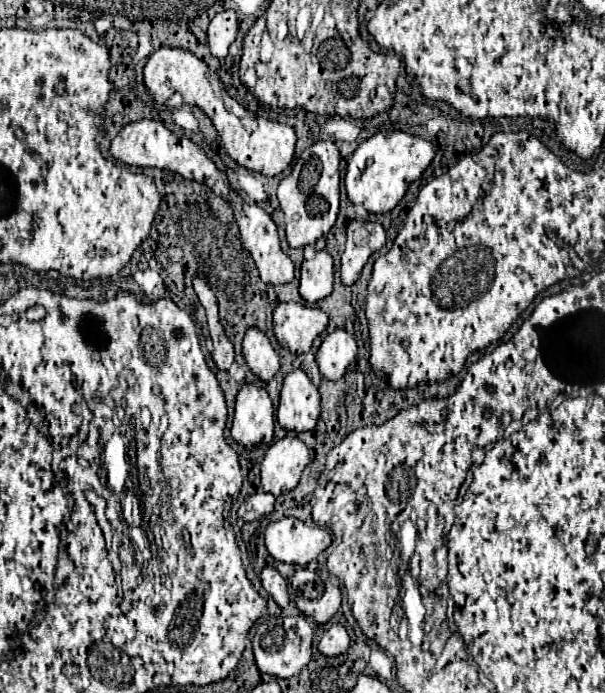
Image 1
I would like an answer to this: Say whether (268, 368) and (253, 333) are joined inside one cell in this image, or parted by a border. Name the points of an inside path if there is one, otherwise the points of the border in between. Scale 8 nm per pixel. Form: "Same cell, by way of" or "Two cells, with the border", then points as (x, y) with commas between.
Same cell, by way of (261, 352)

